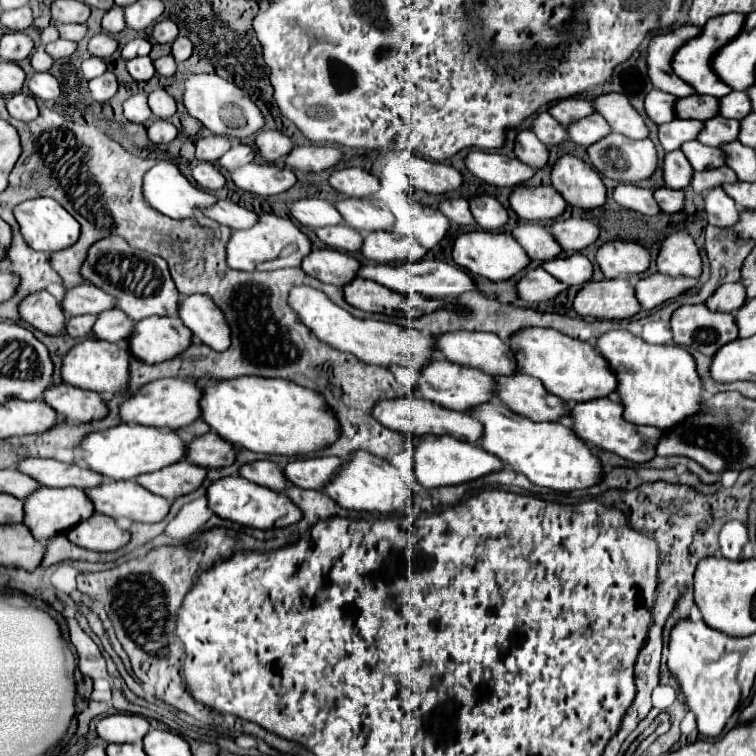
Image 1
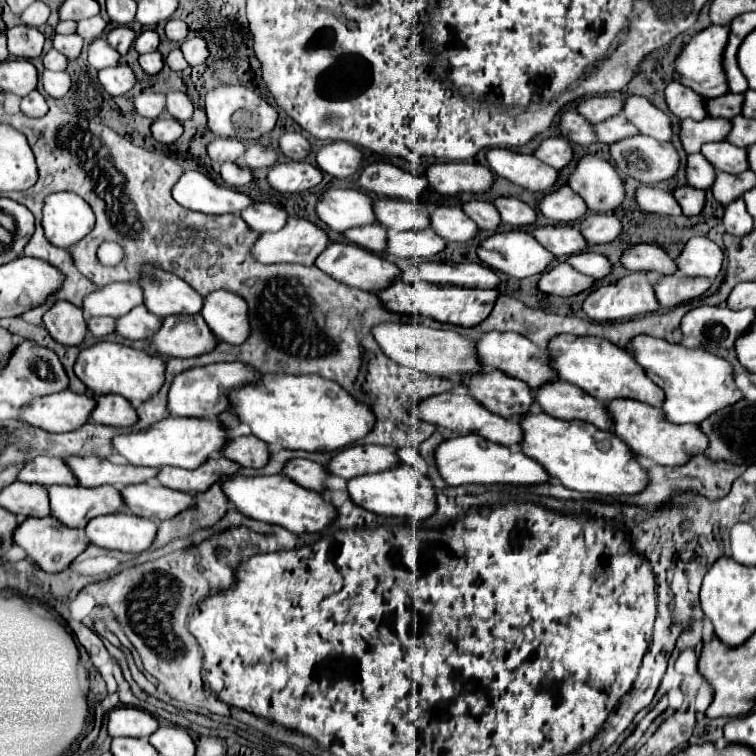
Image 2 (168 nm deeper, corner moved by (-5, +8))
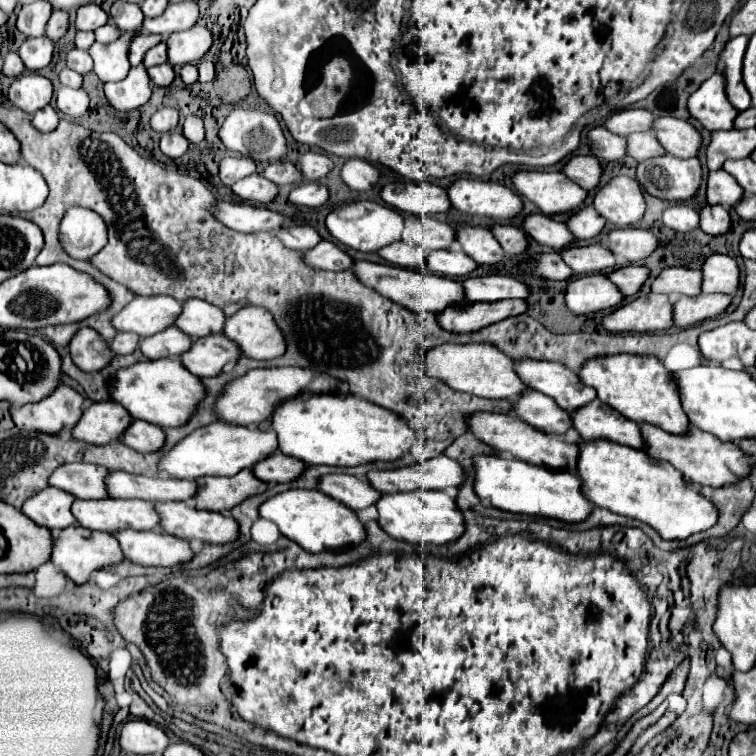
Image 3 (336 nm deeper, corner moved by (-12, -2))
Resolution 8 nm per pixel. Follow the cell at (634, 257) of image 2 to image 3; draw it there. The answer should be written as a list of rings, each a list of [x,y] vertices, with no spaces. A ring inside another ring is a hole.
[[[666,268],[652,282],[652,292],[698,296],[702,292],[702,272],[690,268]]]

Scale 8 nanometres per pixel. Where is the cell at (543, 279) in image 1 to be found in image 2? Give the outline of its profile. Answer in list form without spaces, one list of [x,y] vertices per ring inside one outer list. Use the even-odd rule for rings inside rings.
[[[561,262],[555,268],[543,272],[539,276],[537,288],[543,294],[553,294],[553,296],[573,296],[583,290],[589,290],[593,286],[593,278],[573,270],[569,264]]]

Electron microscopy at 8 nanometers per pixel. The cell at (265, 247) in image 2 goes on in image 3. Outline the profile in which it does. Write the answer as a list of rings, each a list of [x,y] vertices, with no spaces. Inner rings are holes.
[[[322,240],[318,244],[318,248],[312,248],[306,252],[306,262],[314,268],[320,268],[320,270],[348,270],[354,266],[354,260],[344,252],[340,250],[336,244],[328,242],[328,240]]]

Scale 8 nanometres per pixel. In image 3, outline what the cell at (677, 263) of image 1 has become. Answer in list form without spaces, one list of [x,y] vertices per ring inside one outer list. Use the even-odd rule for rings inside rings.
[[[712,254],[706,258],[704,266],[704,284],[702,292],[722,292],[722,294],[736,294],[740,286],[740,268],[738,262],[726,254]]]

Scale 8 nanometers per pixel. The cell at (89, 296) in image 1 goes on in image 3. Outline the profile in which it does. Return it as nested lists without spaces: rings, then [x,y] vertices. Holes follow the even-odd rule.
[[[136,296],[114,320],[120,332],[134,332],[142,338],[174,326],[182,304],[172,296]]]

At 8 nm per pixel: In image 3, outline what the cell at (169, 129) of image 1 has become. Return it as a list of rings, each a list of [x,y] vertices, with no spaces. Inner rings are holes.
[[[166,132],[160,140],[160,150],[168,156],[168,158],[180,158],[186,154],[188,150],[188,140],[184,138],[184,134],[180,132]]]

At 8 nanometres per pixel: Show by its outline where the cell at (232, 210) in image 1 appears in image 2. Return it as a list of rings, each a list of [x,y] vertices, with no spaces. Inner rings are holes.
[[[255,202],[249,208],[241,210],[241,218],[255,232],[269,232],[279,230],[279,226],[287,222],[287,212],[269,202]]]

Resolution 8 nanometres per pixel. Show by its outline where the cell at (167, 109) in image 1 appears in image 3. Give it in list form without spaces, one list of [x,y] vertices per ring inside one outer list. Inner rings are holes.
[[[188,116],[184,120],[184,136],[188,138],[188,142],[202,142],[204,140],[204,124],[202,124],[202,118],[198,116]]]

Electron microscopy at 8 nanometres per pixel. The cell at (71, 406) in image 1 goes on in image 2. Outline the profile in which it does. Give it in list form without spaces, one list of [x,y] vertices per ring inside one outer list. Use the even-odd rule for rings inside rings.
[[[87,392],[95,400],[95,410],[91,412],[91,420],[109,426],[131,426],[137,420],[133,406],[119,394],[93,394]]]

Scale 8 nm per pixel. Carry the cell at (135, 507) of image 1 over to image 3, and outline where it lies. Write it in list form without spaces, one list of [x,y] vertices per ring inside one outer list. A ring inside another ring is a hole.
[[[158,502],[156,510],[162,518],[162,530],[184,540],[200,540],[204,544],[228,544],[238,538],[238,522],[220,512],[198,510],[186,502]]]

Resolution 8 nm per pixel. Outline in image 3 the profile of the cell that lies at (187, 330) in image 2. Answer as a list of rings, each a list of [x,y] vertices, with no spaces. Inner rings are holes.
[[[212,334],[198,338],[186,354],[180,356],[184,366],[198,378],[218,376],[228,362],[236,362],[242,350],[224,334]]]

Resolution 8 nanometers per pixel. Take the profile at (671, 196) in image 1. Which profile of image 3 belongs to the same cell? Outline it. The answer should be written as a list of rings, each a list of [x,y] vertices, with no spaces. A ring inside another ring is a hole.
[[[706,204],[704,208],[700,208],[700,228],[706,234],[718,236],[718,234],[726,234],[732,230],[732,220],[726,208],[722,206],[710,206]]]

